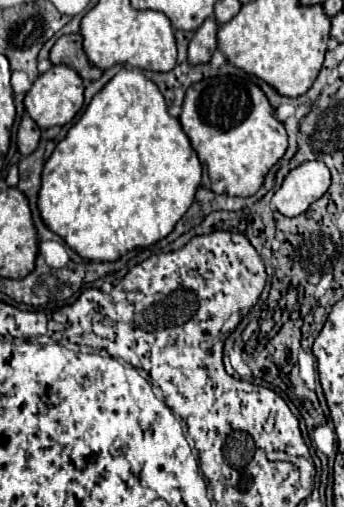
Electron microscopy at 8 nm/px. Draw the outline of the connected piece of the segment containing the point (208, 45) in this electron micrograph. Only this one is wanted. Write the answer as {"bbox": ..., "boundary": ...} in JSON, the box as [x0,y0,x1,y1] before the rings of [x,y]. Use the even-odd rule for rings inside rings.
{"bbox":[189,18,219,64],"boundary":[[[215,18],[205,20],[201,28],[195,32],[195,36],[189,42],[189,62],[191,64],[205,64],[211,60],[213,52],[217,50],[217,32],[219,24]]]}

